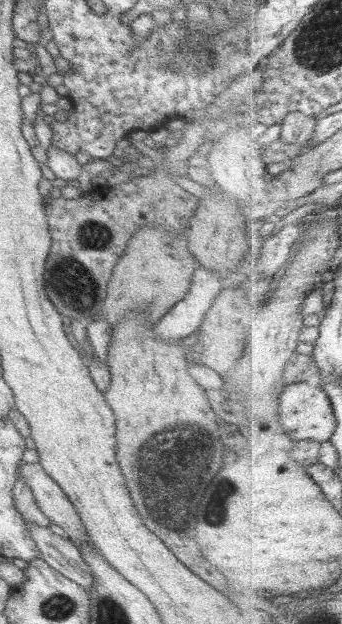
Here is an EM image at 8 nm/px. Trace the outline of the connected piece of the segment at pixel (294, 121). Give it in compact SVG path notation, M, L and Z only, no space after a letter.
M292 112L284 119L283 124L274 134L288 144L306 147L312 141L317 123L318 120L301 112Z

